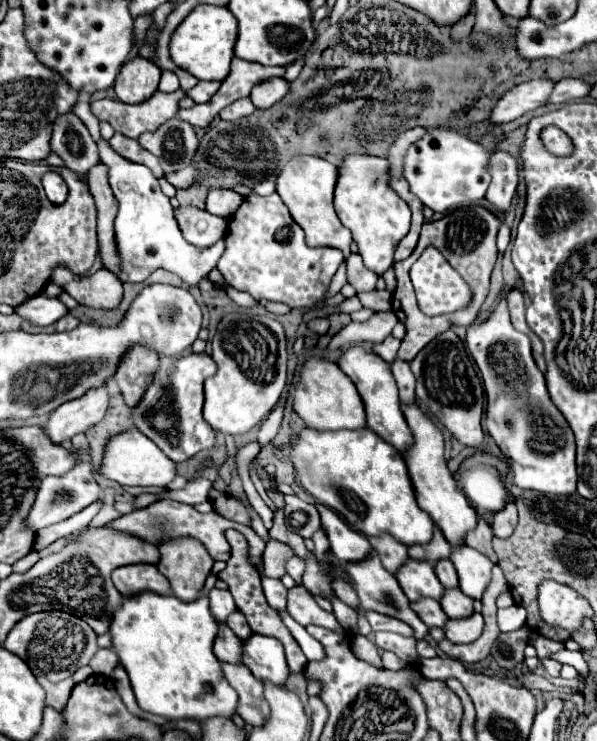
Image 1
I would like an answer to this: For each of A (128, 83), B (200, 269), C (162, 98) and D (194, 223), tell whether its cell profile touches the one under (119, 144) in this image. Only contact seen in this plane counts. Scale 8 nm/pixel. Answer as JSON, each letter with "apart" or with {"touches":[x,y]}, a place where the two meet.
{"A":"apart","B":{"touches":[133,160]},"C":{"touches":[126,136]},"D":"apart"}

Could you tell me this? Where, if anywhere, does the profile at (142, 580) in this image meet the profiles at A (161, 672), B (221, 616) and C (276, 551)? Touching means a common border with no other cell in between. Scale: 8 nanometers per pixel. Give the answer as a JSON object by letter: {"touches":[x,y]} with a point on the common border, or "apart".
{"A":{"touches":[146,590]},"B":"apart","C":"apart"}

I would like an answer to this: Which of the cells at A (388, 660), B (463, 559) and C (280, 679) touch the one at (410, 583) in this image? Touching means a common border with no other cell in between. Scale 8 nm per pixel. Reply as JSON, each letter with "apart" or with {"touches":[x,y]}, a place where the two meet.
{"A":"apart","B":"apart","C":"apart"}

